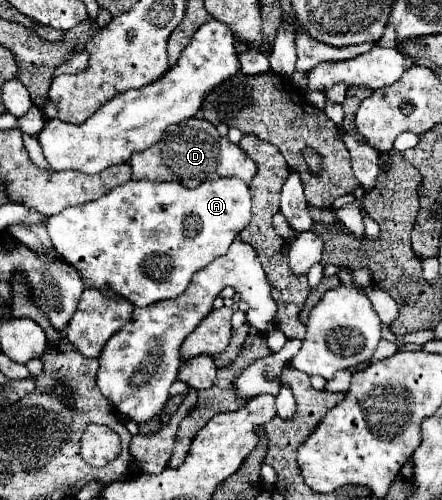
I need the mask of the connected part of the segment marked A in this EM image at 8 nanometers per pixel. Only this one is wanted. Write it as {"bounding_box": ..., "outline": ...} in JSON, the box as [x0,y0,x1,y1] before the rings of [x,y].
{"bounding_box":[47,177,251,307],"outline":[[[237,177],[205,181],[195,189],[187,189],[177,183],[129,181],[111,189],[111,193],[97,201],[69,207],[59,215],[49,217],[47,231],[57,253],[77,269],[85,287],[97,291],[113,289],[135,307],[147,307],[163,299],[179,297],[191,283],[195,271],[227,253],[233,239],[249,225],[249,219],[251,193],[245,181]]]}

